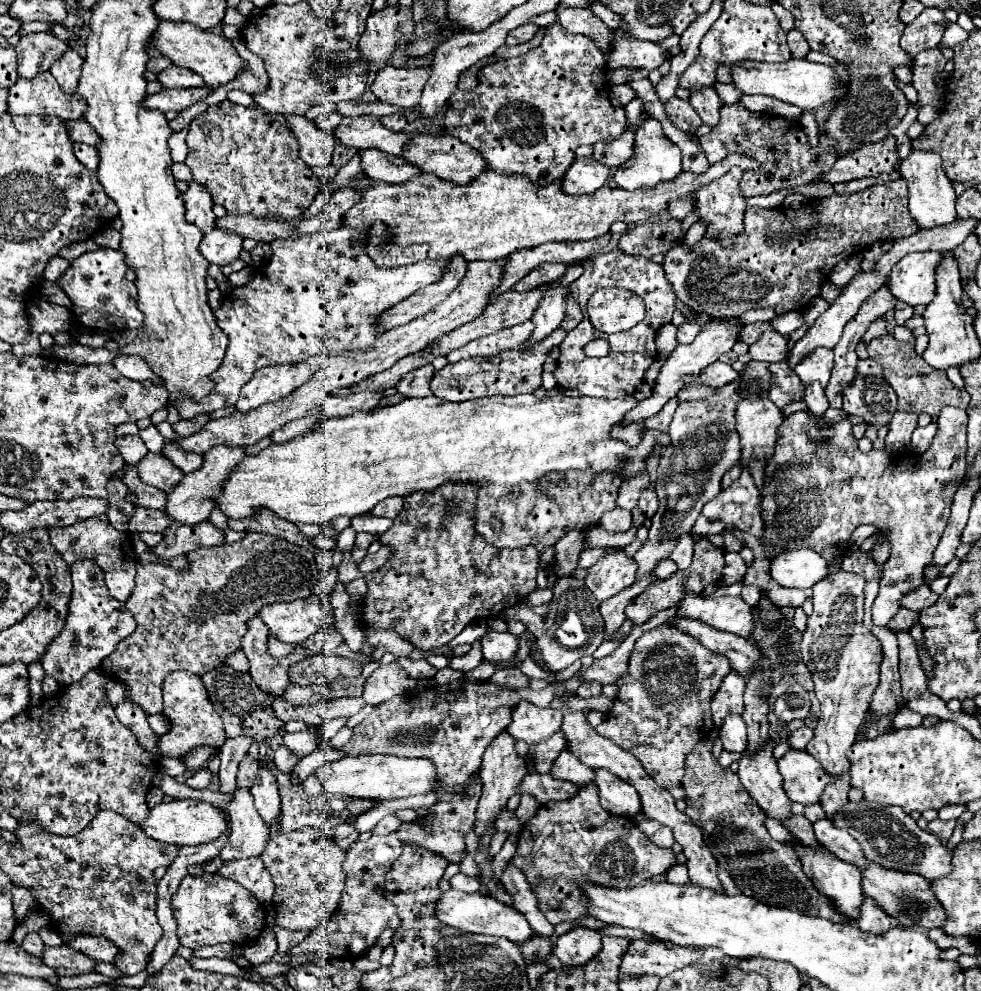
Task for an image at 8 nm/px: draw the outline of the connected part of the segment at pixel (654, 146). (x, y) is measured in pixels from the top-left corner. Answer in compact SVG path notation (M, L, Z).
M644 120L640 124L640 128L636 130L634 154L626 164L622 164L614 172L614 182L616 182L618 188L636 190L640 186L656 186L662 180L674 180L680 172L682 172L682 152L680 152L680 148L664 136L664 132L662 132L660 124L656 124L656 120Z

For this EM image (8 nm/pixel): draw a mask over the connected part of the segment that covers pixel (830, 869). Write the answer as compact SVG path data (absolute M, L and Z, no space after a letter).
M794 844L794 850L798 854L802 854L802 868L804 868L806 876L816 884L816 890L822 892L832 902L836 912L840 912L848 920L856 922L860 918L860 906L862 906L862 900L864 900L864 894L862 894L862 888L860 888L860 870L854 864L836 860L832 856L832 852L828 852L826 848L812 850L812 848L806 848L802 844Z

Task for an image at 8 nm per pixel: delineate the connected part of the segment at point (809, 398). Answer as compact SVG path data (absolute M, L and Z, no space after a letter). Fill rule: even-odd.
M820 384L806 386L806 390L804 390L804 402L808 404L808 410L812 410L816 414L824 414L830 408L828 398L824 394L824 388Z

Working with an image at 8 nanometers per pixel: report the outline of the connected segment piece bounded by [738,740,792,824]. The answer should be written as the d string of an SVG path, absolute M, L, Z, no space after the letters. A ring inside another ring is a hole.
M772 740L772 744L766 744L756 756L746 756L746 752L742 754L742 760L740 760L740 772L738 772L738 776L740 776L740 782L742 782L742 786L748 790L748 794L758 802L758 806L770 816L770 818L776 818L778 822L786 822L790 816L792 816L792 810L790 810L790 806L792 806L792 800L786 796L786 792L784 792L784 788L782 788L782 776L780 776L780 772L778 772L778 768L776 768L776 760L774 760L774 756L772 756L772 748L774 748L774 740Z

